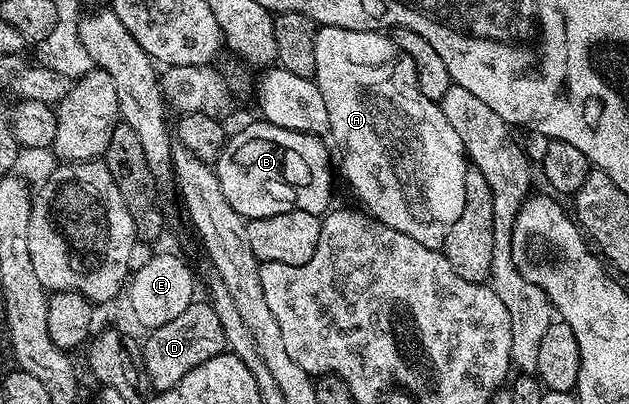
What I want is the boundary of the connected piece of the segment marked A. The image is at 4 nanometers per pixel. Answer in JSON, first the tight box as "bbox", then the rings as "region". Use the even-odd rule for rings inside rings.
{"bbox":[314,26,469,250],"region":[[[319,26],[315,31],[315,51],[317,52],[317,68],[314,80],[319,85],[321,100],[325,100],[325,108],[329,112],[329,134],[335,137],[339,145],[339,154],[343,157],[343,174],[349,185],[355,189],[355,194],[364,202],[366,213],[370,217],[384,222],[397,232],[405,232],[405,236],[413,236],[417,244],[425,244],[425,248],[438,250],[445,244],[449,236],[449,228],[457,224],[457,216],[461,216],[461,208],[465,208],[465,172],[469,169],[467,151],[463,148],[461,136],[457,136],[457,128],[445,120],[445,112],[439,103],[429,100],[419,87],[419,77],[415,71],[413,60],[401,52],[394,37],[377,30],[350,30],[340,26]]]}

